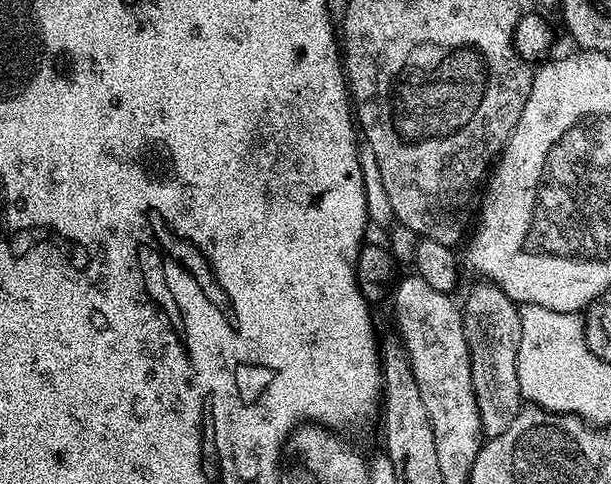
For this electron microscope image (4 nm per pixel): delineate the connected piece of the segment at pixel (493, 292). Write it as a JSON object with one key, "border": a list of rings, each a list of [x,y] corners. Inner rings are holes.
{"border":[[[476,281],[476,286],[461,302],[465,344],[469,350],[471,384],[484,439],[496,438],[519,415],[521,399],[517,384],[517,344],[521,336],[519,306],[490,282]]]}

